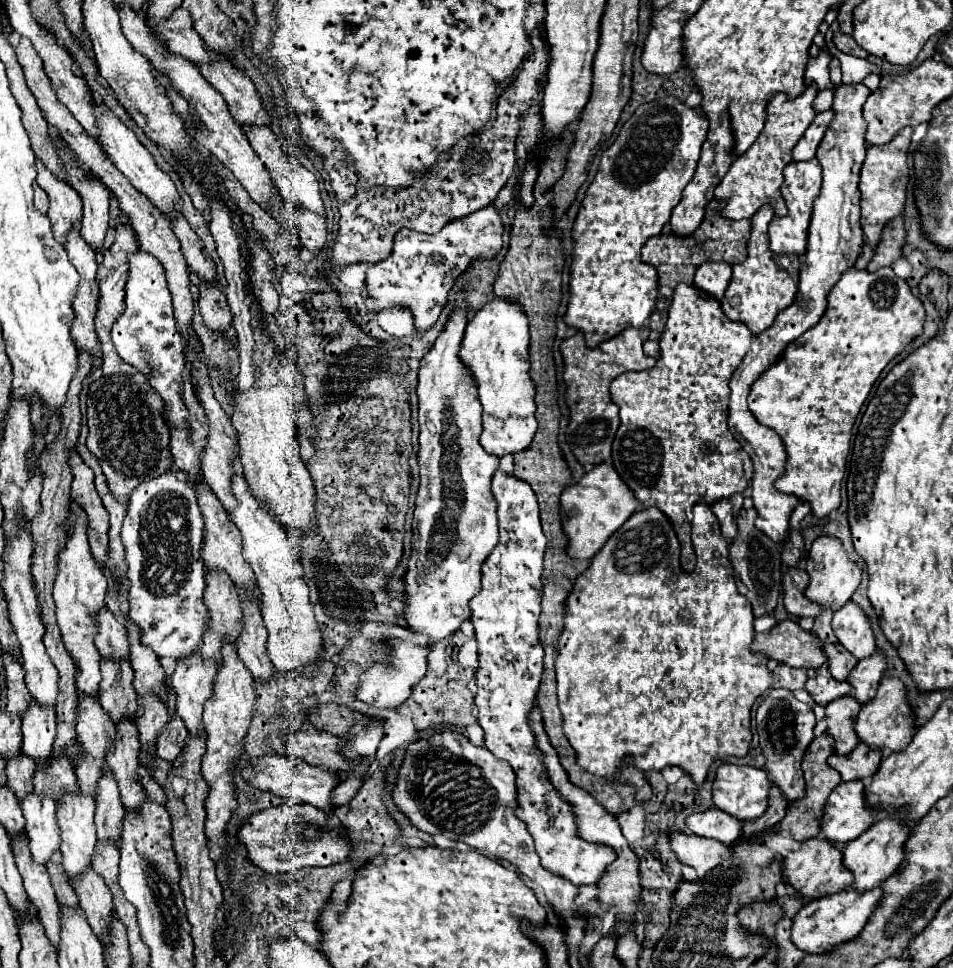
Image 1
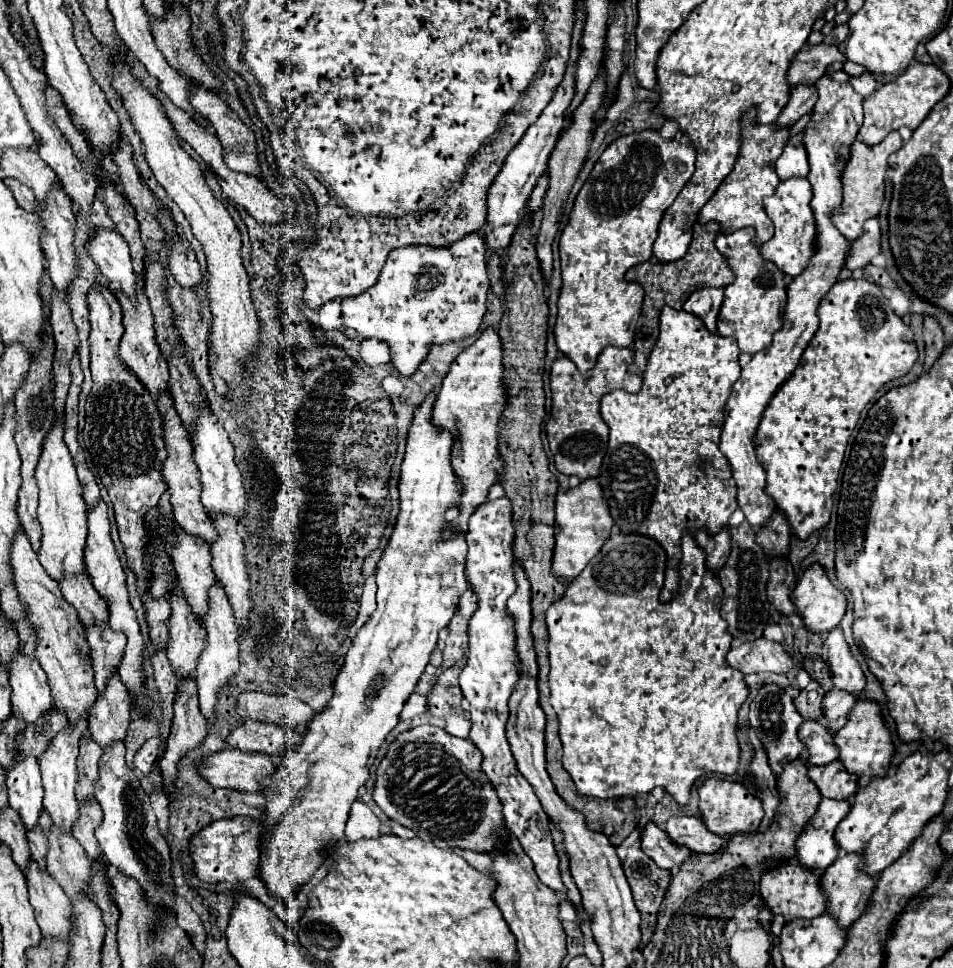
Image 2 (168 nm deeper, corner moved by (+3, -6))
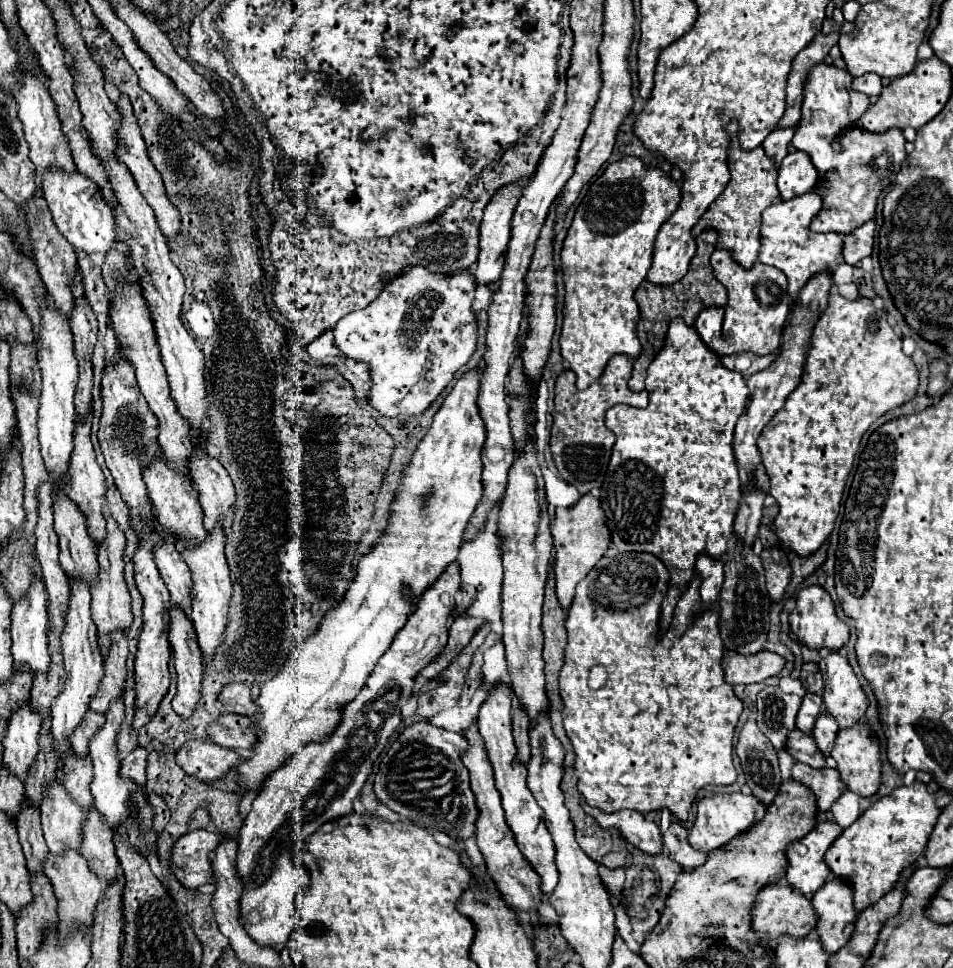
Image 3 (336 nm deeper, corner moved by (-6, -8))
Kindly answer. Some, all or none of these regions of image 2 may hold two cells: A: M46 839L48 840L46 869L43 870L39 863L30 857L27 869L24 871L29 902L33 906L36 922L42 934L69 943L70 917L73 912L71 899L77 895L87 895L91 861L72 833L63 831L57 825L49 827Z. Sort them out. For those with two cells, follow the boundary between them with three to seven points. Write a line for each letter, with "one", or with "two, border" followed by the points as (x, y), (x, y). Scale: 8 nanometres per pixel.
A: two, border (45, 869), (59, 884), (70, 899)

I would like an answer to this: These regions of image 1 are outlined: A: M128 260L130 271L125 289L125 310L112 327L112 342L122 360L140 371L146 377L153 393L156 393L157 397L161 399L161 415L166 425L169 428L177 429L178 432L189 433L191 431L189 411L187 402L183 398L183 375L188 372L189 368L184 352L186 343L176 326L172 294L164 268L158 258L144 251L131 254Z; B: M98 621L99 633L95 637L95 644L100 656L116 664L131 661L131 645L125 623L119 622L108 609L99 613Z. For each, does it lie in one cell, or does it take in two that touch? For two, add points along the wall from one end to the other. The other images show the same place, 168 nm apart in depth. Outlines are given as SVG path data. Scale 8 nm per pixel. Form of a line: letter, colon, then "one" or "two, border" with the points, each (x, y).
A: one
B: one

